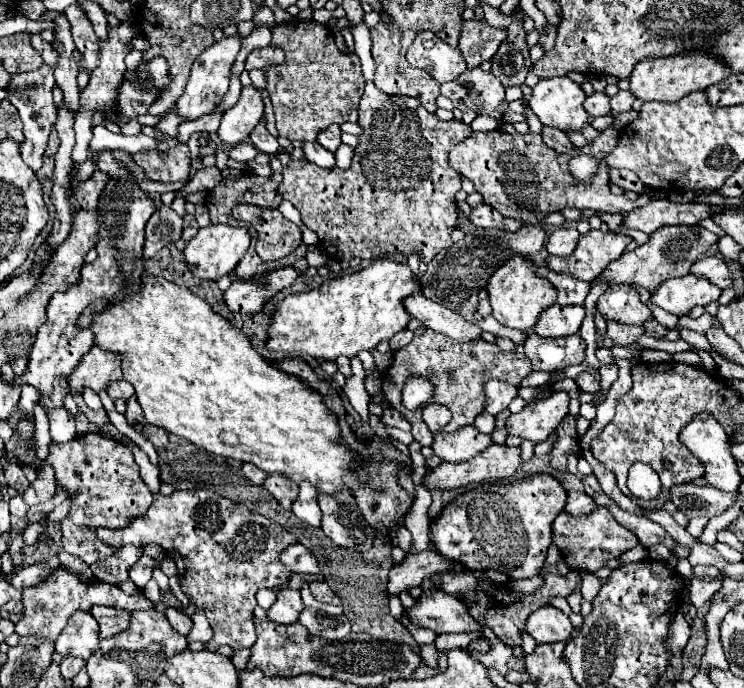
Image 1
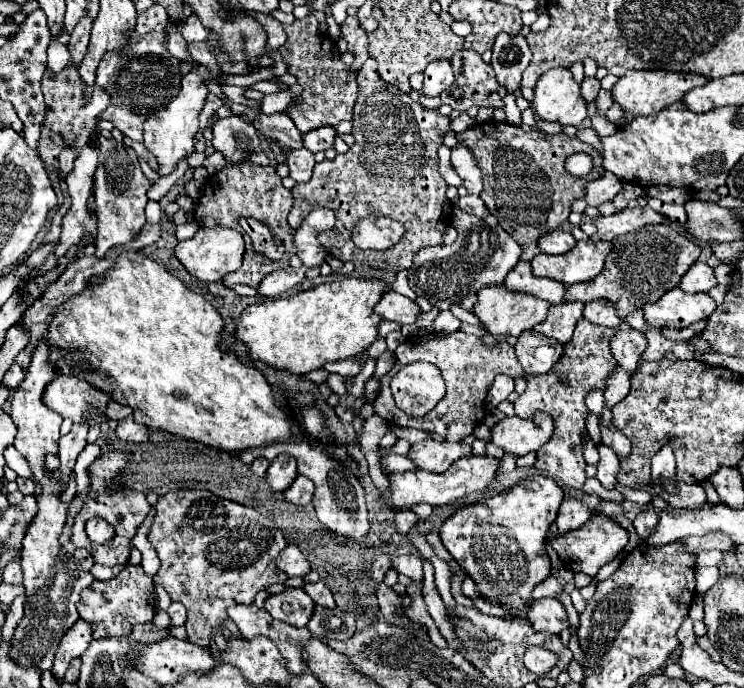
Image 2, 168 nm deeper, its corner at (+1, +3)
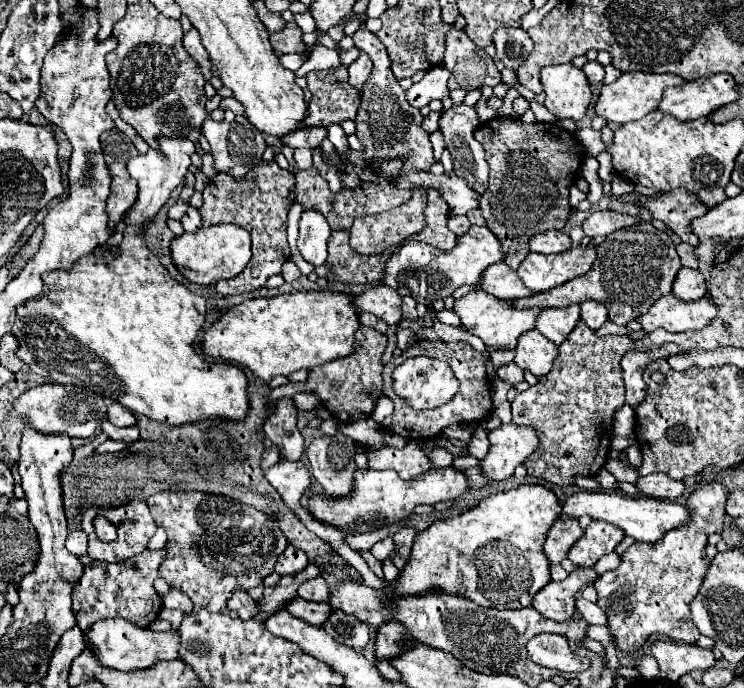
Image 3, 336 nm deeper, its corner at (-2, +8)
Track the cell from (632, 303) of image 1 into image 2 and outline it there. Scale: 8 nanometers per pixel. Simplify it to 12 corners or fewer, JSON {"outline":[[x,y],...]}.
{"outline":[[593,301],[583,319],[617,329],[621,319],[611,301]]}

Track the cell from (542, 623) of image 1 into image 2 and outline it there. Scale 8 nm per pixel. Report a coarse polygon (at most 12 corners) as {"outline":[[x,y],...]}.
{"outline":[[559,599],[529,605],[535,631],[561,633],[569,627]]}

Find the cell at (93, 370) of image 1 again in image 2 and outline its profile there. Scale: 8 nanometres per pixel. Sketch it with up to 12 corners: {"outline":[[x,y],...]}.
{"outline":[[53,377],[43,403],[63,419],[103,423],[107,395],[77,377]]}

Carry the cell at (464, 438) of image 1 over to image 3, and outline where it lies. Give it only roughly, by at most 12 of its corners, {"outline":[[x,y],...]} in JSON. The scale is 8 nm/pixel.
{"outline":[[424,444],[368,452],[370,468],[392,468],[402,480],[434,466]]}

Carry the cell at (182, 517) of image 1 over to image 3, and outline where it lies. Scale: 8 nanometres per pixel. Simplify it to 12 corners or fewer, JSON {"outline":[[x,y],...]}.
{"outline":[[158,492],[160,578],[220,612],[288,546],[254,506]]}

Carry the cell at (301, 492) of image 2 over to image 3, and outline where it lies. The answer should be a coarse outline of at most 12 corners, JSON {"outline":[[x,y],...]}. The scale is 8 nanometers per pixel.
{"outline":[[278,462],[264,476],[292,510],[310,488],[302,462]]}

